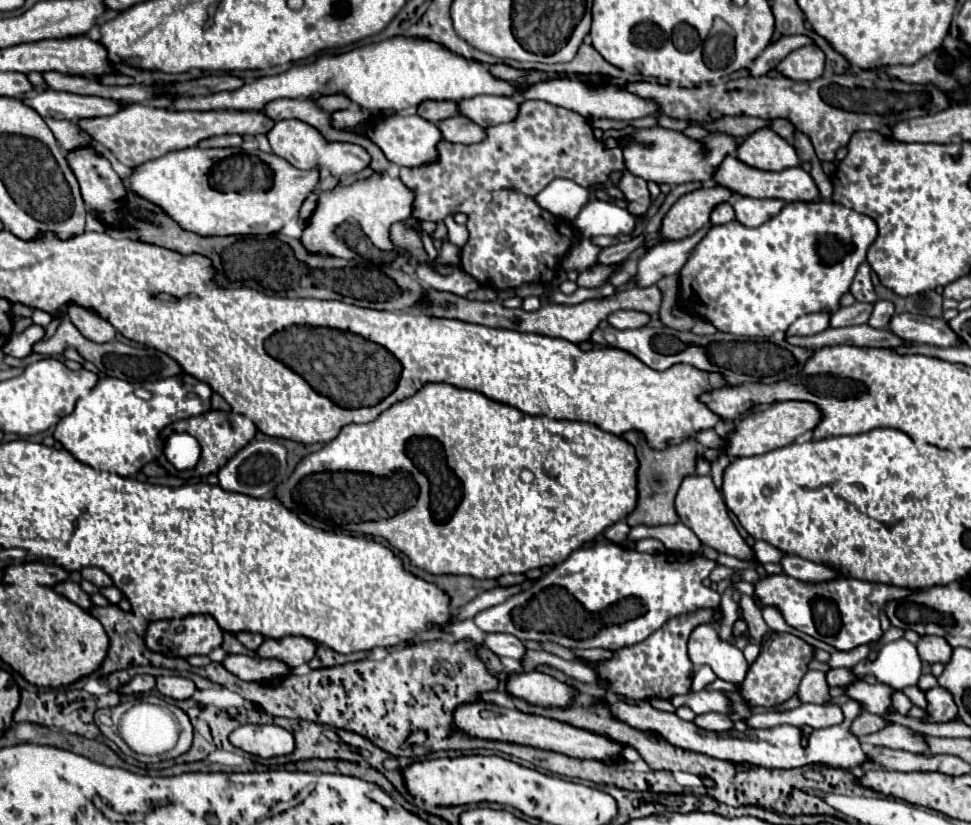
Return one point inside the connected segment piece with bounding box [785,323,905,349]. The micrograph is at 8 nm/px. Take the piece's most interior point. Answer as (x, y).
(857, 335)

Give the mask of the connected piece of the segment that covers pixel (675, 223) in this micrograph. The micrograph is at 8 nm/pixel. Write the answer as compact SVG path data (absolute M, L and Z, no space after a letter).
M721 185L701 187L697 191L683 195L665 215L661 225L661 235L645 243L645 251L655 247L657 243L691 237L695 231L699 231L709 223L709 213L713 211L713 207L721 201L727 201L729 197L731 191Z

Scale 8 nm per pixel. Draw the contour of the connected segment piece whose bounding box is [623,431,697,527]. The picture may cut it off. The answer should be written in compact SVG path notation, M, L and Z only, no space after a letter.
M627 431L623 439L635 447L635 455L639 461L637 469L637 507L627 515L627 523L633 525L667 525L667 523L677 523L677 513L675 513L675 495L683 483L685 477L693 475L695 471L695 443L693 439L687 439L687 443L681 443L679 447L667 447L667 451L651 451L647 447L643 435L637 431Z

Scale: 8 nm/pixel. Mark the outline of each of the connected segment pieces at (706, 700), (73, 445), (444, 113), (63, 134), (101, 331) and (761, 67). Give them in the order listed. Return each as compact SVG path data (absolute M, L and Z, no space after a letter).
M699 691L691 695L673 695L669 701L675 707L689 705L697 715L717 711L717 713L729 713L729 699L721 691Z
M187 373L159 383L147 383L145 387L151 393L163 393L163 397L157 395L145 401L135 395L135 389L139 389L135 383L117 377L99 379L99 383L77 401L75 411L59 421L53 437L75 459L93 469L103 469L121 477L135 475L145 463L153 461L161 453L159 431L165 425L201 415L211 403L211 387Z
M423 101L417 107L417 115L431 121L431 123L437 123L441 119L459 115L459 111L457 111L455 103L451 103L451 101Z
M47 117L45 123L47 123L49 129L53 131L53 135L57 137L57 141L61 143L61 147L65 147L67 151L89 145L89 139L83 137L83 135L79 133L79 129L77 129L75 125L71 125L69 121L57 121L57 119Z
M67 305L65 307L67 317L73 321L73 325L91 341L95 343L107 343L115 339L115 327L111 323L107 323L103 317L99 317L95 311L81 307L81 305Z
M787 35L787 37L781 37L779 41L771 43L771 45L755 59L755 63L751 65L749 71L751 71L751 75L755 75L755 77L765 75L769 69L777 67L777 63L779 63L781 59L785 59L791 51L795 51L795 49L799 49L799 47L803 47L803 45L811 45L811 43L813 43L813 39L807 37L807 35Z

